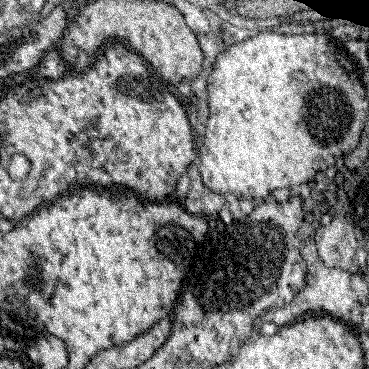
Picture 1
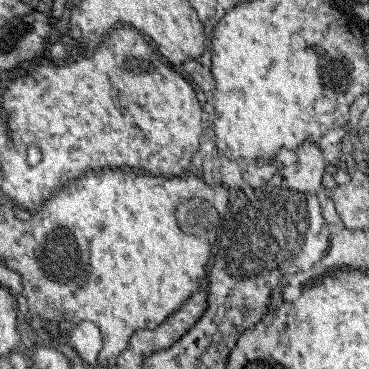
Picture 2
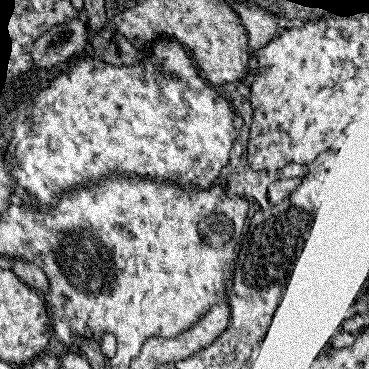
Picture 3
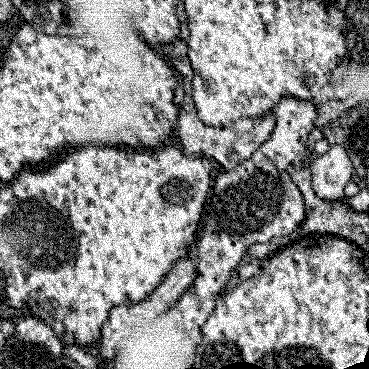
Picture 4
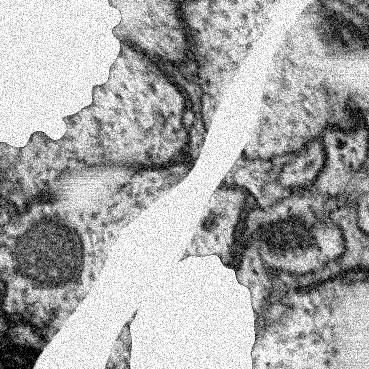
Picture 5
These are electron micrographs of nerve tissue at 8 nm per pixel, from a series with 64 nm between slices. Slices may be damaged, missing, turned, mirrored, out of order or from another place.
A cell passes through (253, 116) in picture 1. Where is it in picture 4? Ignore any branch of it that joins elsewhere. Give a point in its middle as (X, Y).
(251, 44)

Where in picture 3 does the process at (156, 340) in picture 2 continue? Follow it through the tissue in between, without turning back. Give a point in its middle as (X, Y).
(156, 351)

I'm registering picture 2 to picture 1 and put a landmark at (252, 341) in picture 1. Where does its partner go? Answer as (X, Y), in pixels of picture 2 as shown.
(282, 308)

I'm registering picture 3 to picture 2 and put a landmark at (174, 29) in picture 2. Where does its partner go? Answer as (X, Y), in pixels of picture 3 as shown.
(218, 45)

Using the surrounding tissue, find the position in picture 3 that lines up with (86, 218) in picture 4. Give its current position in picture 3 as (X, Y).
(131, 252)

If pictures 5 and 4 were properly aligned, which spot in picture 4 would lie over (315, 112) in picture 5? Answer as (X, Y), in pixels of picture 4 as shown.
(273, 74)

